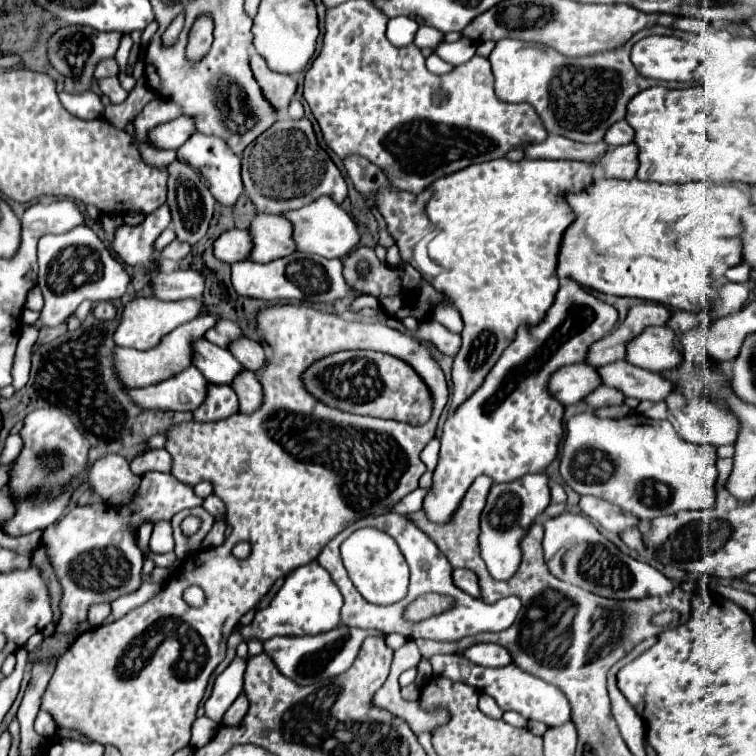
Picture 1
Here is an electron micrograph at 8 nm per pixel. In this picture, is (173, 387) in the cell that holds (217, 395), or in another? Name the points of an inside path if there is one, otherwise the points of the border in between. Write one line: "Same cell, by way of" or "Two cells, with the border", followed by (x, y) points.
Two cells, with the border (193, 412), (206, 399), (207, 385), (209, 383)

